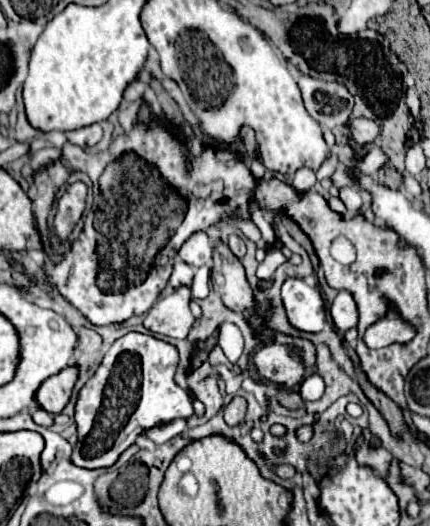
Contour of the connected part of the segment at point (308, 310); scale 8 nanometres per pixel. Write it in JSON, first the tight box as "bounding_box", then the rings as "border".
{"bounding_box":[281,276,325,332],"border":[[[289,276],[281,286],[281,298],[289,322],[303,332],[321,332],[325,326],[325,304],[317,288],[307,286],[301,278]]]}

